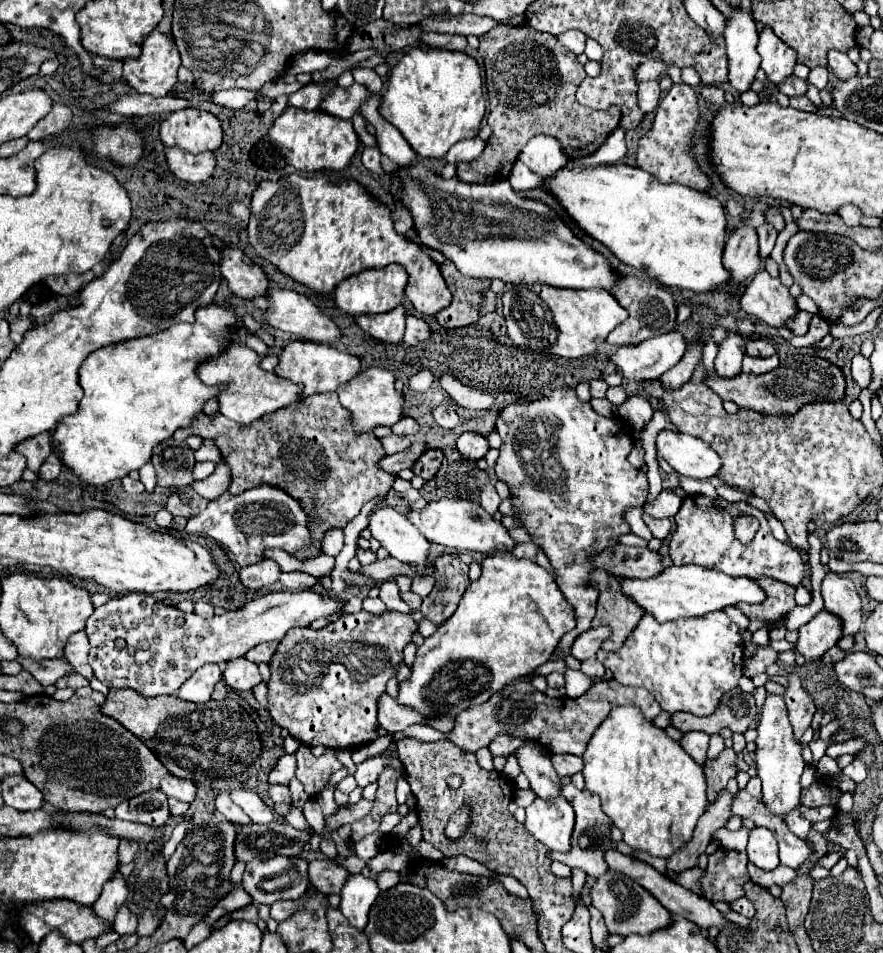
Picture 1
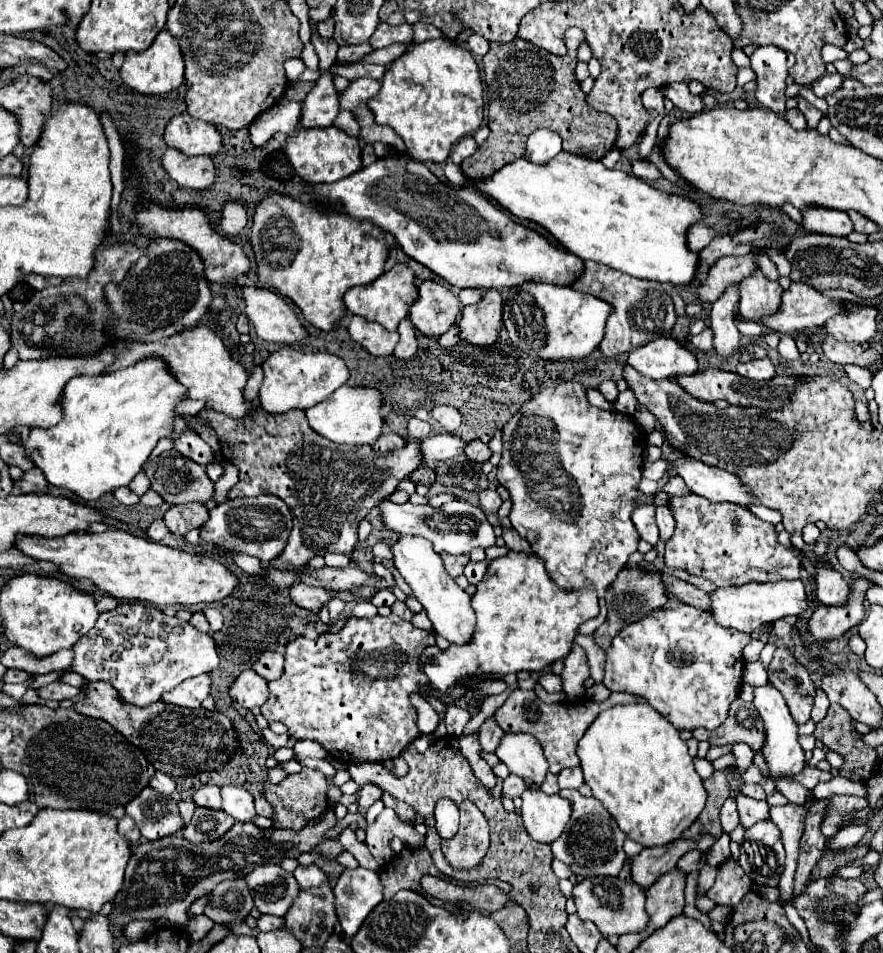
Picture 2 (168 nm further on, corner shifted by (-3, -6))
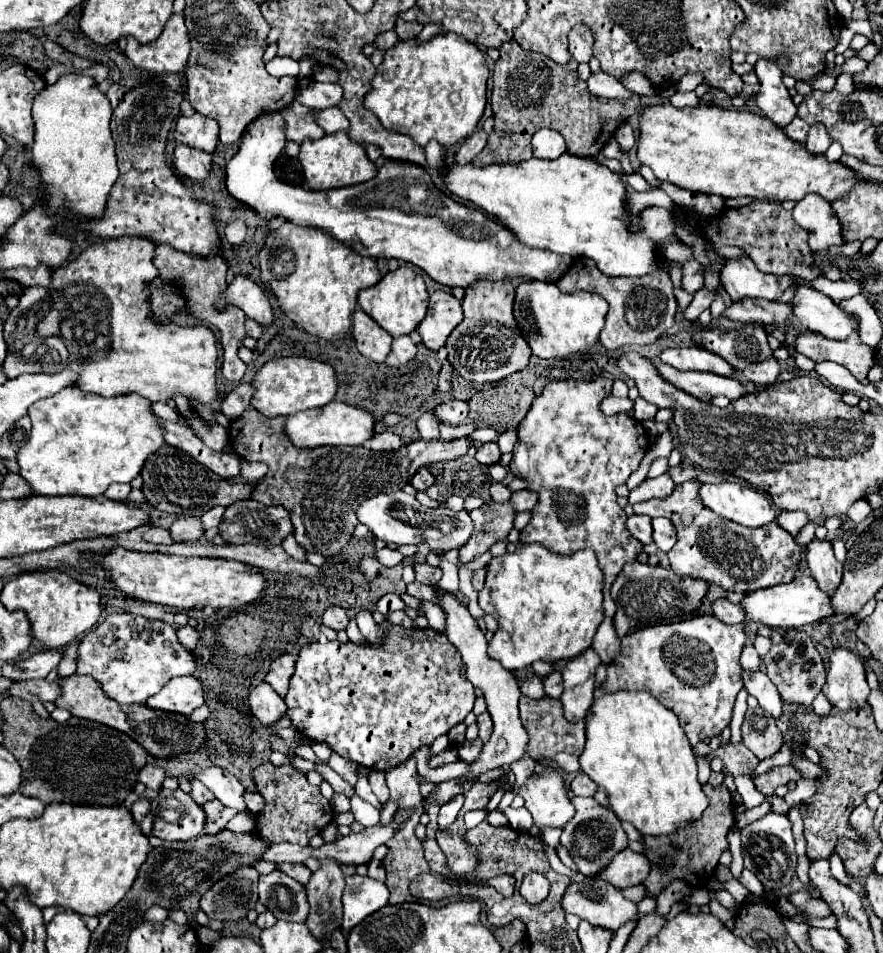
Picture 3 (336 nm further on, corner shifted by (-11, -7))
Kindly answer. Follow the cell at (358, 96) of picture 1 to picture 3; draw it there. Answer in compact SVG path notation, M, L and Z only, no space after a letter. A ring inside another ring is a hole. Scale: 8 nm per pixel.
M293 101L289 107L283 109L283 117L287 121L287 139L301 143L303 139L319 139L325 135L325 131L315 121L315 111L309 107L299 105Z

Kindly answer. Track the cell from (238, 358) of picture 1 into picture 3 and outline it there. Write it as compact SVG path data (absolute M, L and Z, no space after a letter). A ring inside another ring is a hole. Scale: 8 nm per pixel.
M119 237L119 239L107 239L107 241L99 241L99 243L93 243L91 247L87 247L77 259L69 261L65 267L59 267L55 273L53 273L53 283L51 287L29 287L25 289L25 293L21 295L19 299L19 305L11 311L9 319L5 321L5 343L7 343L7 359L3 363L3 371L7 373L7 377L17 377L17 375L23 375L23 373L41 373L43 367L61 367L61 369L73 369L79 373L79 379L77 379L77 387L81 387L83 391L93 391L93 393L99 393L99 395L105 395L105 397L115 397L115 395L123 395L123 393L139 393L151 401L171 401L173 393L181 393L185 397L191 397L195 399L197 403L213 403L219 399L219 387L217 387L217 335L205 327L205 325L197 325L197 327L181 327L181 325L157 325L153 323L151 319L151 311L147 311L147 291L145 291L145 285L155 279L159 275L159 271L155 269L153 265L153 251L155 251L155 243L149 241L149 239L143 239L143 237ZM51 307L59 309L63 313L63 319L61 319L61 337L63 337L63 345L61 347L55 347L55 345L47 345L47 339L39 341L39 343L25 343L25 323L27 327L35 327L35 321L39 321Z

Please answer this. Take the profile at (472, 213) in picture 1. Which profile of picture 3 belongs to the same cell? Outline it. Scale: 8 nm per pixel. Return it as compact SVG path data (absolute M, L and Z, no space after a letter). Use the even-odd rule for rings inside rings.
M267 113L255 119L243 133L237 155L227 163L227 191L231 197L255 209L261 217L271 219L275 215L283 215L285 219L297 225L311 225L331 233L335 239L351 245L355 251L367 257L385 257L385 259L403 259L411 261L419 269L423 269L431 279L449 287L469 287L479 279L535 279L535 281L559 281L561 275L573 263L573 257L557 255L547 249L533 249L525 243L519 243L511 231L507 231L499 221L489 217L485 211L477 207L469 207L453 201L447 193L439 191L431 175L425 167L407 161L387 159L377 175L365 183L349 185L343 189L329 191L313 191L307 187L293 187L277 179L274 173L274 163L285 147L285 129L281 113Z

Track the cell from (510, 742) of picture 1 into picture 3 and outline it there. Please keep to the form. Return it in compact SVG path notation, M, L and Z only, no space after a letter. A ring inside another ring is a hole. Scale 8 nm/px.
M481 713L477 717L477 725L479 725L481 741L487 741L491 737L491 717L489 717L489 713Z

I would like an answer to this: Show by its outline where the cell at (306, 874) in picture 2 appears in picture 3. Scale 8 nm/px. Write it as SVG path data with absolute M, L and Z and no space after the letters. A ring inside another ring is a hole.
M279 863L277 869L285 871L289 877L299 881L301 885L307 885L307 881L311 879L311 869L307 865L303 865L303 863Z

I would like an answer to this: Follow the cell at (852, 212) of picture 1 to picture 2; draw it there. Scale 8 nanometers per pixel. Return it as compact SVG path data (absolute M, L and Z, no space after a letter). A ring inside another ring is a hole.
M807 206L801 210L803 222L801 226L809 234L827 234L827 236L847 236L853 232L851 220L847 212L827 210L823 206Z

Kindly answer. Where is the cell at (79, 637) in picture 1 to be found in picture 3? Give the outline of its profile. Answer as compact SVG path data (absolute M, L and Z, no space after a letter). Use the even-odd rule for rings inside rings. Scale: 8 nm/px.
M39 651L31 657L15 663L3 665L3 675L11 677L13 681L25 681L25 679L45 679L51 669L57 669L63 655L59 651Z

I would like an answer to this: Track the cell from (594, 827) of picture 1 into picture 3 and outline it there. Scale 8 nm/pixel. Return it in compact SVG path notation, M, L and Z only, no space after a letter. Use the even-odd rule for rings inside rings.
M573 797L571 801L575 805L577 813L563 827L561 845L569 851L571 859L575 861L575 865L579 867L579 871L583 875L595 877L595 875L599 875L599 871L603 871L603 867L607 867L607 863L611 863L611 859L619 851L629 847L629 839L627 839L627 833L621 827L619 817L609 807L599 805L593 797Z

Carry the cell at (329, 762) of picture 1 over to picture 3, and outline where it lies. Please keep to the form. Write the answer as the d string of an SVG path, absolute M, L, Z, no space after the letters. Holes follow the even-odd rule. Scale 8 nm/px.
M287 761L281 767L273 763L263 763L253 771L253 779L257 783L257 791L265 799L265 809L257 815L257 831L269 843L299 843L309 845L311 837L317 835L325 825L329 825L335 817L331 801L325 799L319 787L311 785L305 775Z

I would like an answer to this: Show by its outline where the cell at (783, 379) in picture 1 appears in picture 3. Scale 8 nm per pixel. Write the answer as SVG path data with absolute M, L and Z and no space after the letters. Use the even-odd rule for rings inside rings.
M655 361L655 367L663 375L663 379L667 379L675 387L683 389L685 393L701 401L711 401L717 395L725 395L731 401L735 401L735 399L741 399L741 395L749 393L747 385L735 377L727 379L723 375L711 375L703 371L677 371L673 367L667 367L661 361Z

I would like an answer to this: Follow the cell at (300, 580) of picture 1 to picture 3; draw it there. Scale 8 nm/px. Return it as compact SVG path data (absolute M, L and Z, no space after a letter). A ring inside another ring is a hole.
M331 605L331 607L325 609L325 613L323 613L323 625L339 631L339 629L345 629L347 623L349 623L349 617L347 617L347 613L345 613L343 607Z

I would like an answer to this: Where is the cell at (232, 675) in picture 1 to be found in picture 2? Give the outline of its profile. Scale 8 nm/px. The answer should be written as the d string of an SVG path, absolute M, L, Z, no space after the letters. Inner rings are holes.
M245 670L245 672L239 674L235 684L231 686L229 694L231 694L233 702L241 704L247 710L263 706L267 702L267 698L269 698L267 680L259 678L259 674L255 674L253 670Z

